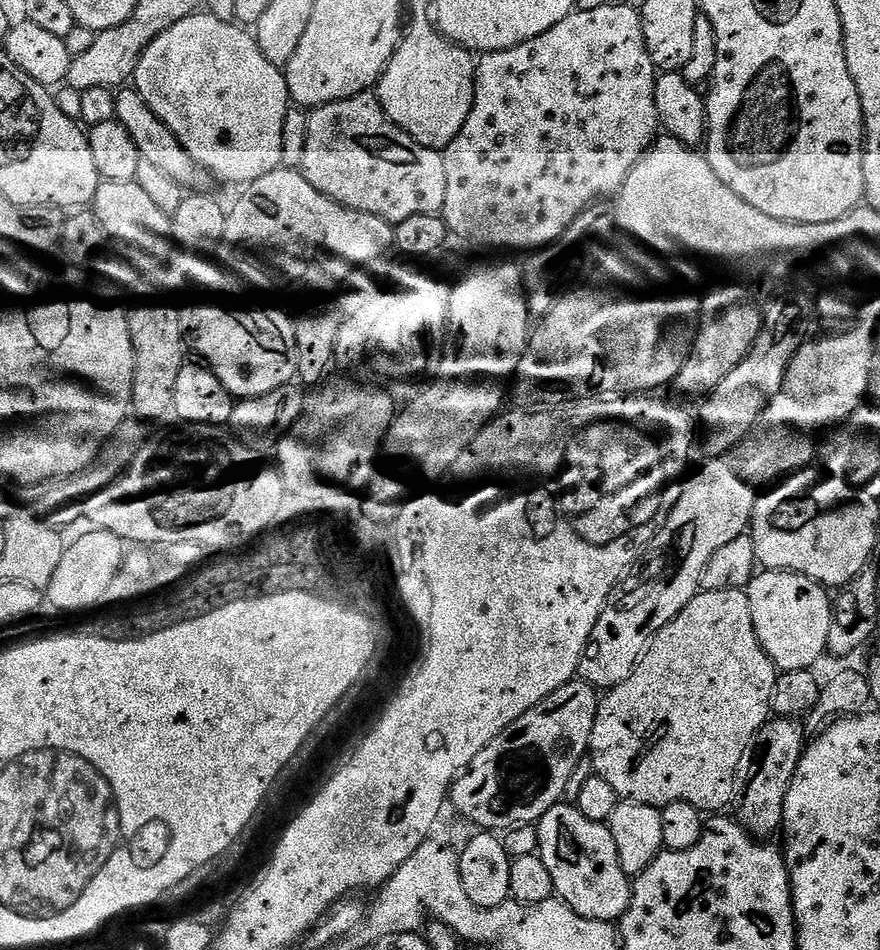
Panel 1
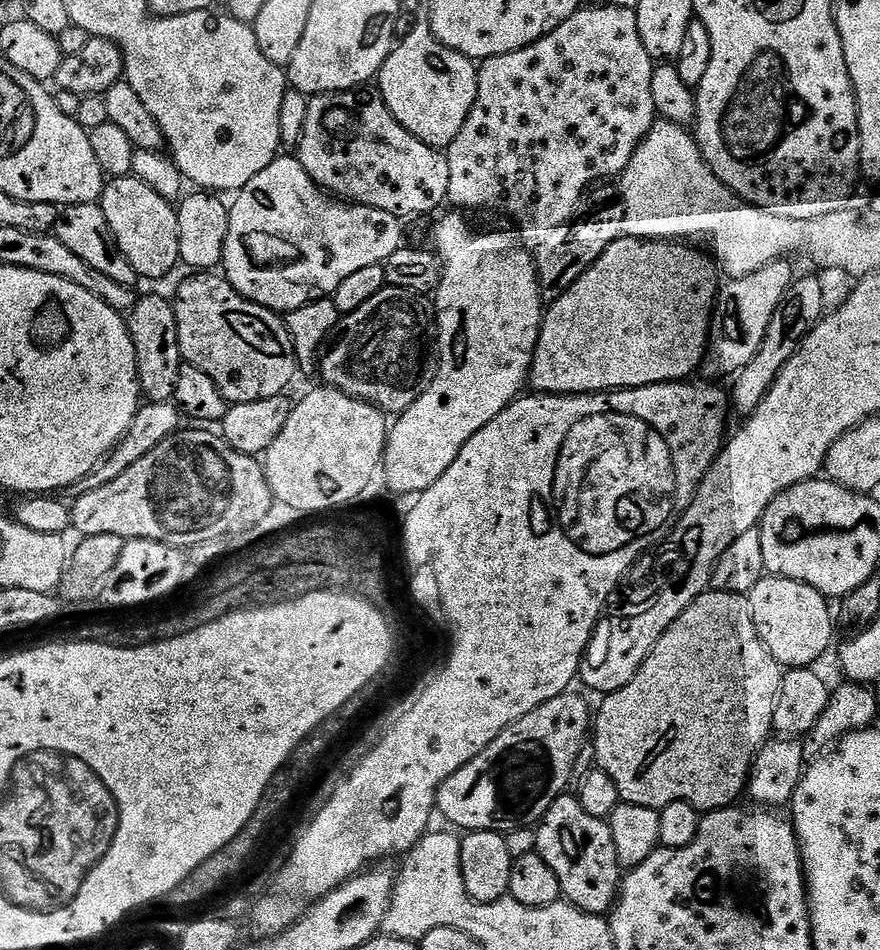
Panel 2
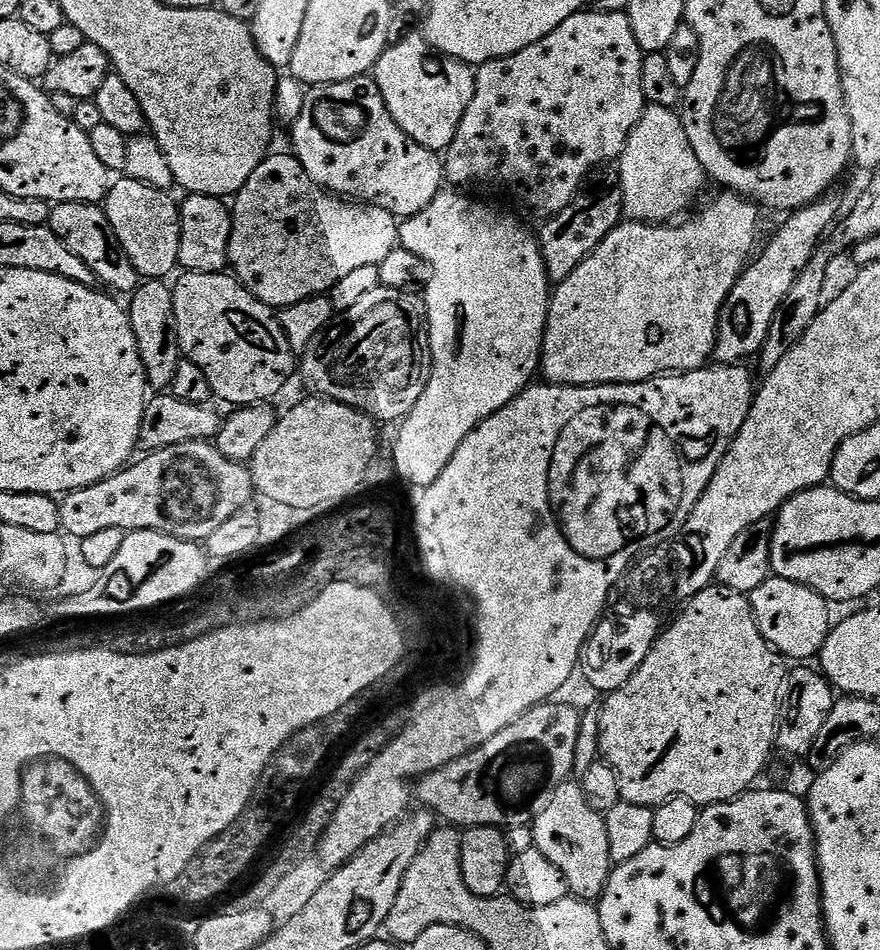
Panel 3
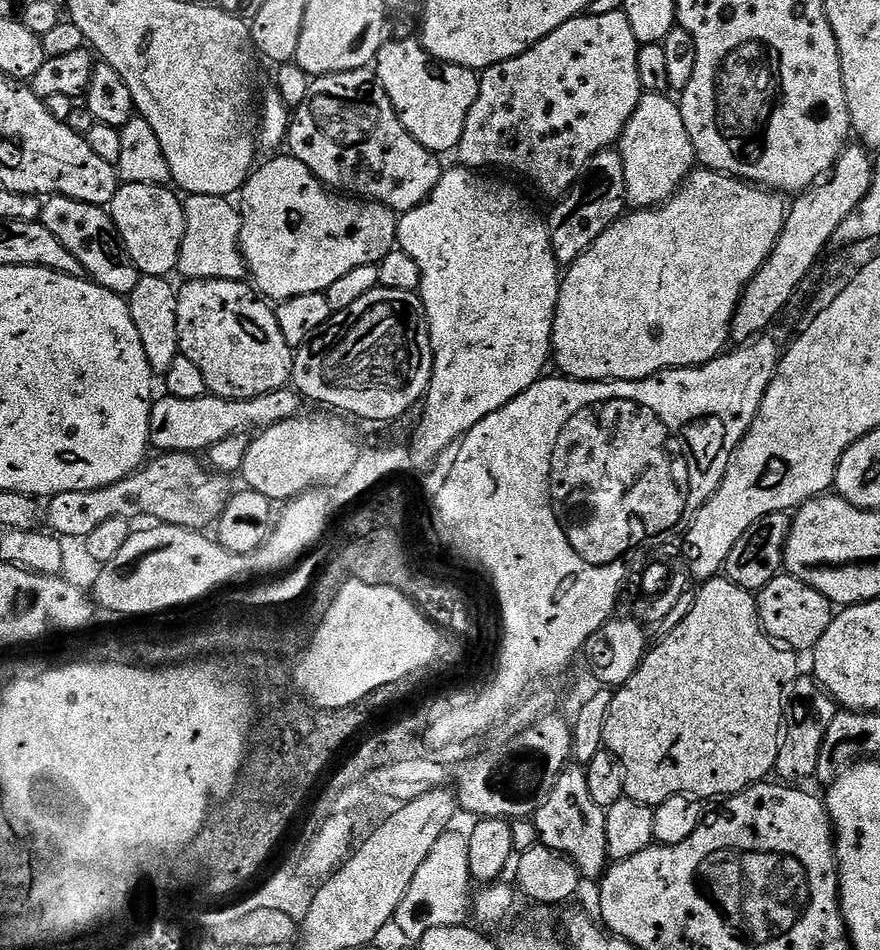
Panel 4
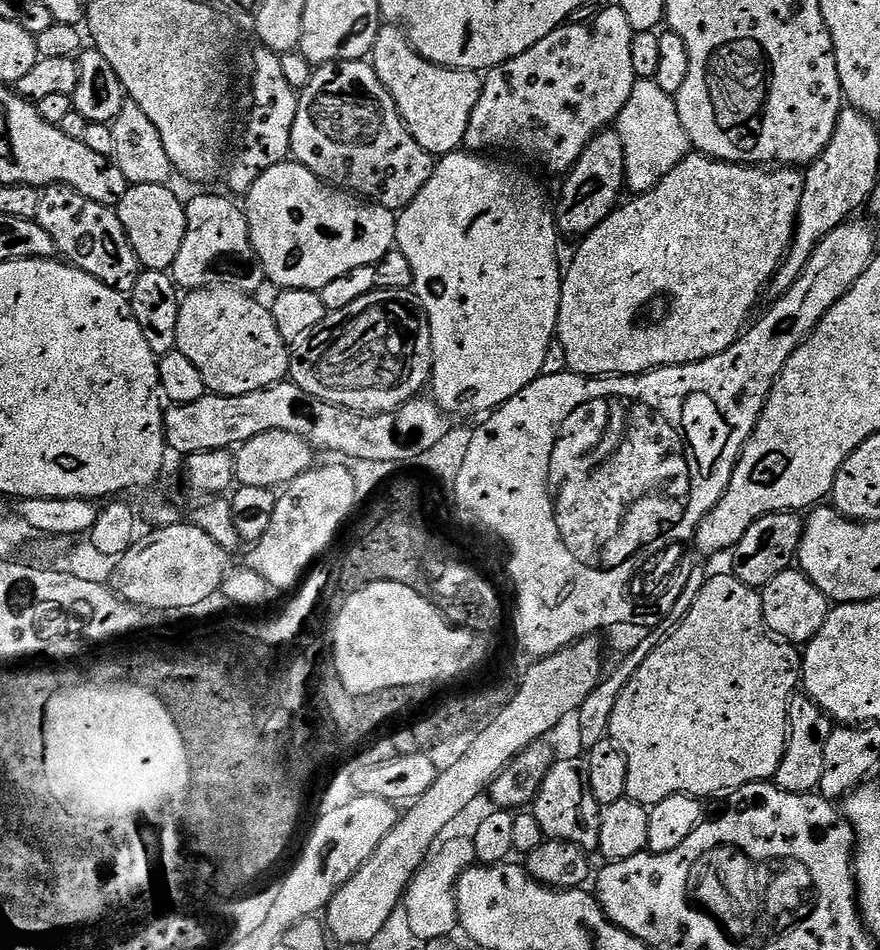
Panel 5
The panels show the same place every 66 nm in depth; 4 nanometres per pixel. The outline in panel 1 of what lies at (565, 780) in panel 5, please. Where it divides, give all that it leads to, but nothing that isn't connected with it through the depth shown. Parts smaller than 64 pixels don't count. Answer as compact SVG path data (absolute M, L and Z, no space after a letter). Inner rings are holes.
M561 802L546 810L536 829L540 847L538 855L542 862L546 862L550 878L554 878L555 895L566 906L570 906L574 914L582 914L582 918L619 922L630 906L633 881L622 870L622 862L618 862L618 846L614 846L614 834L608 829L607 823L599 824L586 818L586 814L582 814L582 810L578 810L575 803Z

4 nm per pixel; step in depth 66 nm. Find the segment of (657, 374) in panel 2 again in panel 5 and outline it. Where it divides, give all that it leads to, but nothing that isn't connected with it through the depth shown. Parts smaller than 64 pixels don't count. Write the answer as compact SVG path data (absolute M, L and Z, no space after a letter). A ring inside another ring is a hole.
M690 154L678 166L674 166L674 170L670 170L670 174L666 174L655 188L651 188L648 192L641 192L627 204L621 203L615 212L604 219L599 226L589 236L583 237L579 241L580 249L576 252L576 257L572 260L572 265L567 265L566 271L562 276L560 285L560 313L558 314L558 322L556 323L556 340L558 348L564 351L564 360L567 371L576 372L579 376L594 376L603 378L605 376L639 376L641 372L650 372L654 368L673 368L676 364L696 364L699 360L706 358L714 358L714 354L722 354L734 341L740 339L745 331L746 325L753 319L752 311L756 308L756 303L760 300L760 295L771 285L772 278L775 276L780 265L784 262L784 257L788 254L788 249L792 246L792 237L796 234L796 219L798 218L798 210L802 202L802 190L804 189L804 172L797 170L792 166L776 166L769 170L764 166L753 166L751 164L728 164L725 160L711 160L709 156L703 154Z

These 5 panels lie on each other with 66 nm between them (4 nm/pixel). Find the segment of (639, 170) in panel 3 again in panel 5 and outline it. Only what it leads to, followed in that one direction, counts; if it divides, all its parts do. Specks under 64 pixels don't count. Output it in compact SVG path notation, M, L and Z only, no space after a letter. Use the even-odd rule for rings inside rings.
M637 79L632 97L621 110L620 117L614 122L614 131L622 138L626 154L624 178L633 193L648 192L655 188L674 166L678 166L690 155L688 135L678 118L675 99L658 86L655 79Z

